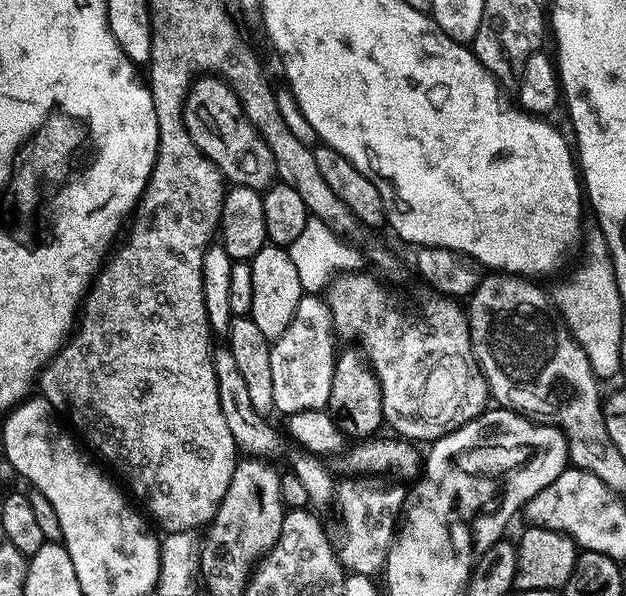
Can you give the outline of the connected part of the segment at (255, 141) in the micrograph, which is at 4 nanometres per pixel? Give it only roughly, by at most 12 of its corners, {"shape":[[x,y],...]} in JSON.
{"shape":[[206,75],[185,96],[191,142],[230,185],[277,180],[239,98]]}

